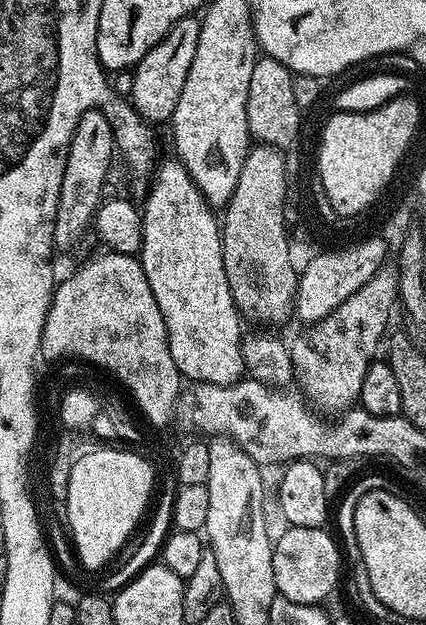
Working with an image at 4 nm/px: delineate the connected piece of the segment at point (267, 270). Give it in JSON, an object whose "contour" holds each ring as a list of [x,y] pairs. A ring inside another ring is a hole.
{"contour":[[[270,151],[250,153],[248,165],[243,165],[238,177],[238,185],[231,195],[231,200],[224,209],[221,220],[220,240],[222,257],[226,269],[226,281],[234,297],[236,310],[245,320],[252,323],[265,323],[265,328],[272,329],[275,323],[284,323],[294,315],[296,306],[296,284],[292,276],[293,266],[288,266],[288,253],[285,250],[284,234],[280,231],[280,203],[282,203],[283,169],[280,159]]]}

